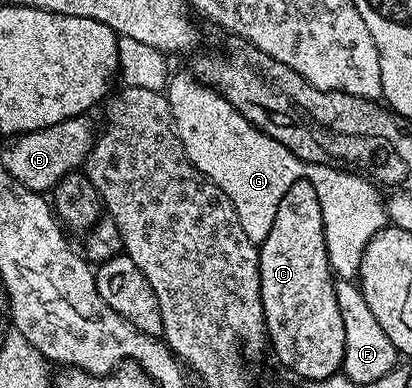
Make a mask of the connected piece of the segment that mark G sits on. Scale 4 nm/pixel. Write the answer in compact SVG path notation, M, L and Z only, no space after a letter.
M179 74L176 78L174 75L165 91L175 134L185 148L188 161L200 170L207 181L229 196L237 212L237 220L241 220L241 228L245 228L245 236L257 244L263 243L265 236L269 236L269 228L273 228L273 220L285 192L289 192L297 179L308 178L321 204L325 248L332 271L340 279L354 279L359 272L365 244L378 230L388 225L385 204L381 198L379 200L379 194L374 190L376 187L366 177L350 169L301 161L289 152L289 148L285 148L285 144L249 124L249 120L245 120L245 116L241 116L229 100L187 74Z

